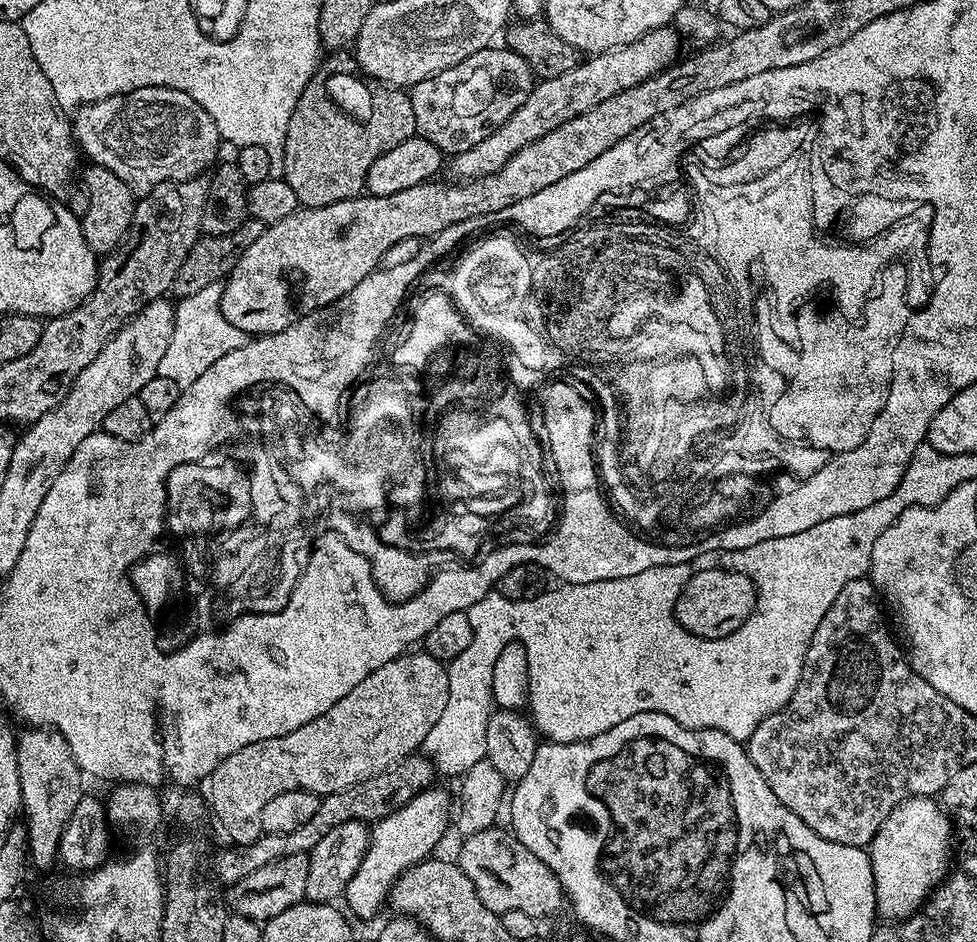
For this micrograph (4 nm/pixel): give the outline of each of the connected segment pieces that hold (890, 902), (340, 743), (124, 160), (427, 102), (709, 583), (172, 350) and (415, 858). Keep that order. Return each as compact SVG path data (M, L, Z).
M912 796L908 800L904 800L890 813L886 818L886 822L882 822L882 826L878 830L878 834L873 838L870 845L870 855L872 857L872 873L874 874L874 890L876 891L876 911L885 921L899 922L907 920L909 916L915 916L921 908L924 907L929 896L940 885L941 880L948 875L950 871L950 861L954 856L954 824L950 819L949 813L931 796Z
M425 650L409 651L407 654L378 666L374 674L362 678L346 698L338 698L326 714L290 730L290 734L275 736L250 746L242 746L230 758L226 758L212 772L206 781L206 804L216 815L220 828L229 836L233 845L254 842L262 835L262 806L286 790L306 790L321 798L346 790L358 782L366 782L382 770L394 766L399 760L413 755L423 745L430 725L440 717L446 706L450 690L447 667Z
M170 86L135 88L93 104L81 104L74 112L74 139L91 163L118 174L136 194L162 182L197 179L217 163L216 151L222 147L214 118L190 94Z
M489 46L478 50L478 54L470 54L462 62L411 85L410 95L414 106L416 131L430 142L434 142L434 146L438 146L441 152L455 154L470 150L470 146L478 146L482 138L498 130L498 126L502 126L502 122L506 122L506 118L510 118L510 114L514 114L514 110L522 106L522 102L526 102L534 83L532 72L526 62L522 62L522 58L518 58L518 54L511 52L507 46L496 47Z
M713 566L685 579L676 603L676 621L690 634L717 640L745 627L755 605L756 584L747 571L731 572L729 568Z
M210 282L210 286L198 290L198 294L179 297L175 305L174 334L170 334L170 346L166 346L162 362L158 362L158 375L162 378L170 378L181 386L190 385L206 374L218 358L230 354L230 350L238 350L238 346L246 346L250 339L248 333L238 330L238 326L230 326L226 314L222 314L223 289L223 283Z
M433 786L424 789L410 802L406 802L406 806L402 806L394 814L377 820L371 825L368 851L362 858L358 872L354 874L354 878L351 878L343 894L343 899L348 900L347 911L353 917L356 915L368 920L371 916L378 915L380 907L385 907L388 894L396 879L406 869L413 868L435 853L432 851L440 844L440 792L438 788Z

